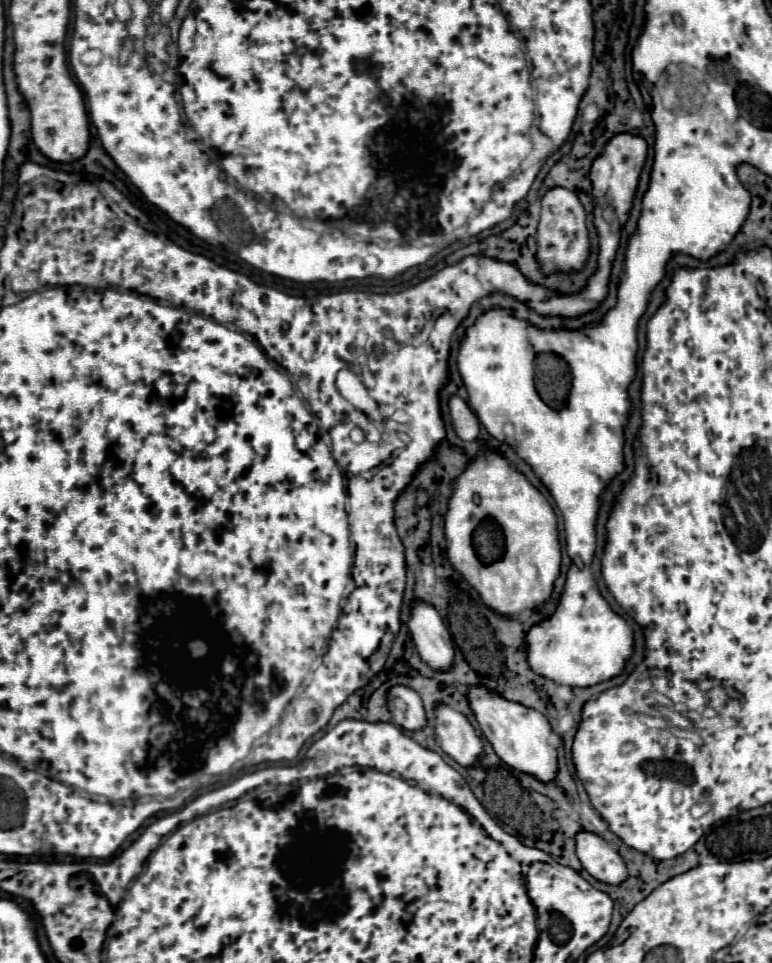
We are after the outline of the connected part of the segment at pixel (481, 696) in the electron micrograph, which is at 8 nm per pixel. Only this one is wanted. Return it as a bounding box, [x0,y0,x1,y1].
[470,688,558,782]

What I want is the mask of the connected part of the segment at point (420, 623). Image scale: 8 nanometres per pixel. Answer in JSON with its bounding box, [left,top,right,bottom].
[408,602,454,672]

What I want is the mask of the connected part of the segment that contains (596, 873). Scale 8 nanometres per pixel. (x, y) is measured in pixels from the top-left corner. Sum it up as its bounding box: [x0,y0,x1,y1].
[576,832,628,886]

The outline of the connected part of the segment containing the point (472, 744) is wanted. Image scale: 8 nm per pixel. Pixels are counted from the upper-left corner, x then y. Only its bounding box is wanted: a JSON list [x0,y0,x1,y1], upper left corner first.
[436,704,484,766]

